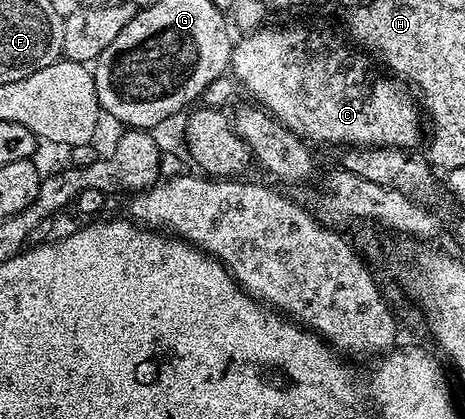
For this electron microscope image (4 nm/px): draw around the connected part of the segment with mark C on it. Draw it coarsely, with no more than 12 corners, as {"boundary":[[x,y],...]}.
{"boundary":[[323,25],[253,29],[230,73],[313,146],[411,150],[422,110]]}

